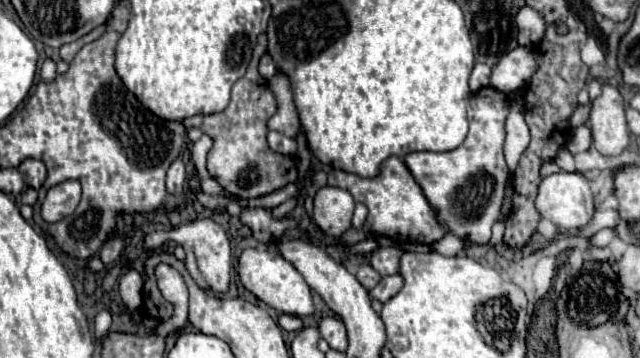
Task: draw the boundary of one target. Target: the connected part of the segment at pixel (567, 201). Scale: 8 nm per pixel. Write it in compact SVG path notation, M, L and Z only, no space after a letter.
M559 171L559 173L553 173L553 175L541 179L539 191L535 197L535 207L543 219L549 219L551 223L555 223L563 229L583 227L595 211L593 195L591 195L587 179L581 173L567 173L567 171Z

